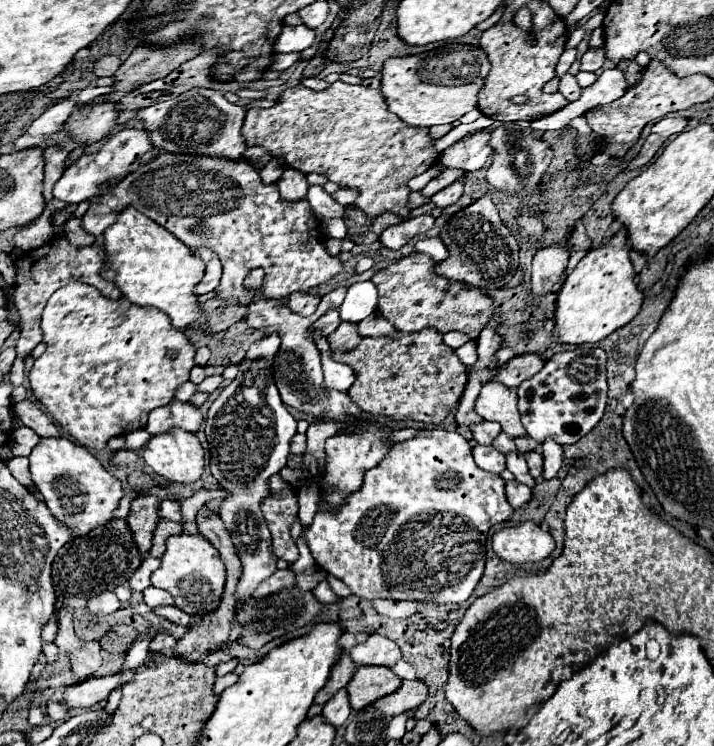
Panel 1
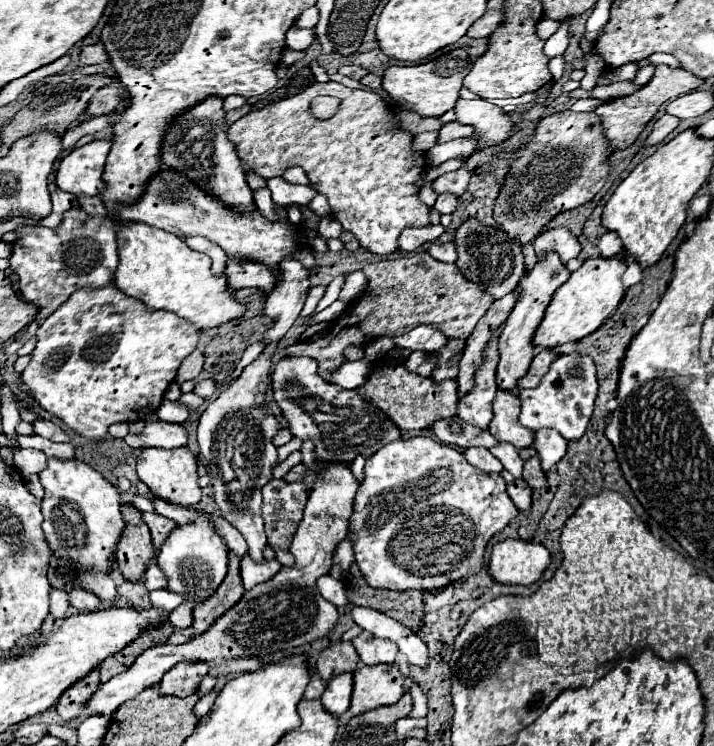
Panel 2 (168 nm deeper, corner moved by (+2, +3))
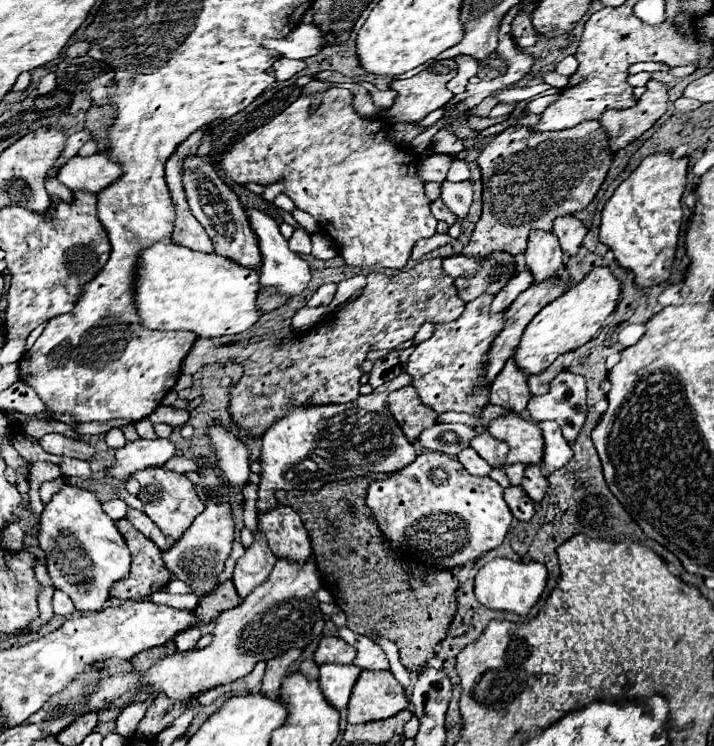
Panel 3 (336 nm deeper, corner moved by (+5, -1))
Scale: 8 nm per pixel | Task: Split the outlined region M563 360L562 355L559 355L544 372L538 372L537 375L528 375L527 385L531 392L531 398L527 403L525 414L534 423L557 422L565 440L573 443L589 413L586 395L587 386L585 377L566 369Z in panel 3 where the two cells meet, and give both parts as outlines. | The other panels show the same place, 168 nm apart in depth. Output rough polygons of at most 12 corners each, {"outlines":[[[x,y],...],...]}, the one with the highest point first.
{"outlines":[[[559,355],[544,372],[528,375],[531,395],[544,395],[555,375],[566,370]],[[566,369],[544,395],[531,395],[525,414],[559,424],[567,442],[588,410],[585,377]]]}

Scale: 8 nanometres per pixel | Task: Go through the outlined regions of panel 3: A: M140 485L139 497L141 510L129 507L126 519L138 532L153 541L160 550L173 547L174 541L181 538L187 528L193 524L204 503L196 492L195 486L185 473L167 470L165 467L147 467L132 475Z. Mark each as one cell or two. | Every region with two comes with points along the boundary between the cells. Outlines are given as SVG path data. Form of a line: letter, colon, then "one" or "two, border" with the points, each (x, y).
A: two, border (140, 510), (157, 526), (173, 541)

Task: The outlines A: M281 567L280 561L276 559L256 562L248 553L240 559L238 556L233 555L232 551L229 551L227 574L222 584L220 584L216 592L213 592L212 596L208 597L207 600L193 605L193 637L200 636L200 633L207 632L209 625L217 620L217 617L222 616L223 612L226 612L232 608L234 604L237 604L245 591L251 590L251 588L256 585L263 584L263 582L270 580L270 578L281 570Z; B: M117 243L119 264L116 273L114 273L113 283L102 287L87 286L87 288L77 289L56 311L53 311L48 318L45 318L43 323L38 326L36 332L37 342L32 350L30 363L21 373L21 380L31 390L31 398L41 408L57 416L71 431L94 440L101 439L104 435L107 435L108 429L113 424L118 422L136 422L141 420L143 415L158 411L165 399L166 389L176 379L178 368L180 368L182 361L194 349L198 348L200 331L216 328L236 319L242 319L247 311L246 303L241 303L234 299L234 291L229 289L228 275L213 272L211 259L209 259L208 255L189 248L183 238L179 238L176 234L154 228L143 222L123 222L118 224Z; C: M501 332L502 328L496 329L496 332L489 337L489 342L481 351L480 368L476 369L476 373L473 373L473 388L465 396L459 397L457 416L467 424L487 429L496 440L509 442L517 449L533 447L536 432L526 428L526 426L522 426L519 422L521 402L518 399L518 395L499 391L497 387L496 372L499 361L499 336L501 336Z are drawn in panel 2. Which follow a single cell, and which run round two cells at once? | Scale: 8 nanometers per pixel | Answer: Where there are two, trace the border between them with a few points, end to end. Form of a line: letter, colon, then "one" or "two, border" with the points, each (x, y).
A: two, border (241, 559), (239, 561), (239, 575), (245, 590)
B: two, border (112, 283), (126, 295), (136, 297), (147, 308), (172, 311), (189, 320), (200, 330)
C: two, border (498, 391), (495, 393), (491, 404), (492, 417), (487, 429)

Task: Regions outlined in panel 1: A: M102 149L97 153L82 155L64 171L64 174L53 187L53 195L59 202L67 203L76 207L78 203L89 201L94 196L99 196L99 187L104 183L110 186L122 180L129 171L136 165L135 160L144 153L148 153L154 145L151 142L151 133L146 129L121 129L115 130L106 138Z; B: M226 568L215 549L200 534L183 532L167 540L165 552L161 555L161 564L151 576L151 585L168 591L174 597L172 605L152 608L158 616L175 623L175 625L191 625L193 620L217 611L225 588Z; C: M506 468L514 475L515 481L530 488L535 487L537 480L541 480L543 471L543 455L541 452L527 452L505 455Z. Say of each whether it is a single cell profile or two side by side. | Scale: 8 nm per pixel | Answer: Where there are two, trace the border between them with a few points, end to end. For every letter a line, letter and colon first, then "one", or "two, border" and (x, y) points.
A: one
B: two, border (173, 605), (183, 610), (192, 620)
C: two, border (523, 454), (522, 456), (529, 473), (536, 480)

